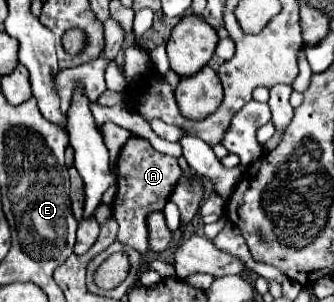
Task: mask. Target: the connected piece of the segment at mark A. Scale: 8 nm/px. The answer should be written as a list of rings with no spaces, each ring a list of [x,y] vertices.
[[[130,137],[118,157],[118,191],[112,203],[114,219],[118,221],[118,241],[134,247],[138,253],[148,251],[148,227],[146,217],[152,211],[162,211],[168,197],[178,183],[182,169],[174,157],[158,153],[146,139]]]

